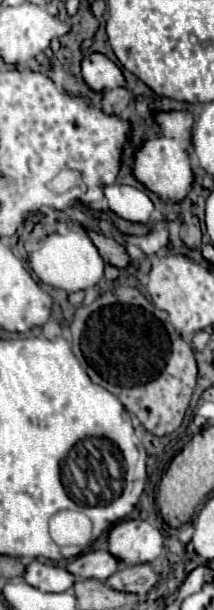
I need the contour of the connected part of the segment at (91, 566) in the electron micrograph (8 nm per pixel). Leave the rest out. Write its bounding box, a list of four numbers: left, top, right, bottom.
[67,550,117,580]

